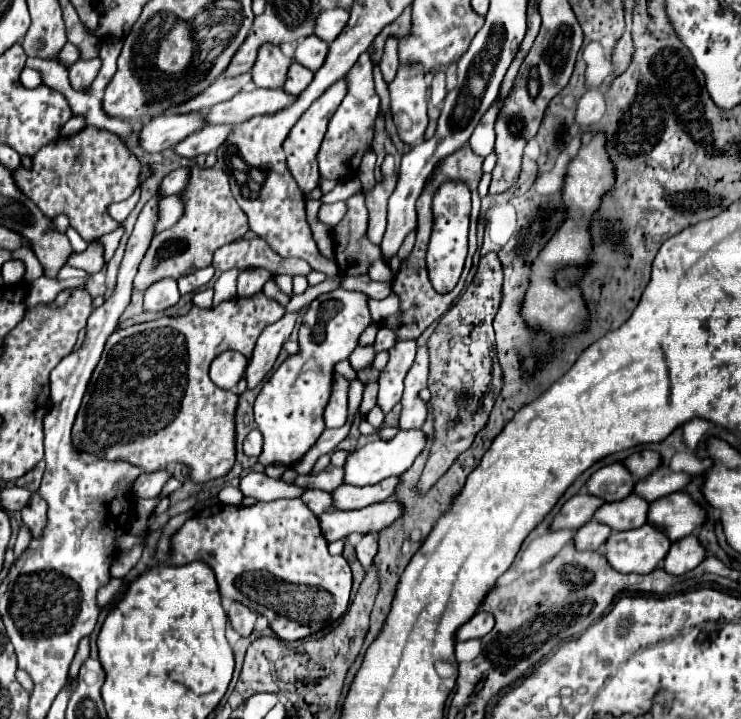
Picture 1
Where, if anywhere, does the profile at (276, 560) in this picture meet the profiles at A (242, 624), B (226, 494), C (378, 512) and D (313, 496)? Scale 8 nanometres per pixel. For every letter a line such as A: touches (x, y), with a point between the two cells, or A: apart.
A: touches (245, 605)
B: touches (229, 504)
C: touches (321, 530)
D: touches (309, 506)

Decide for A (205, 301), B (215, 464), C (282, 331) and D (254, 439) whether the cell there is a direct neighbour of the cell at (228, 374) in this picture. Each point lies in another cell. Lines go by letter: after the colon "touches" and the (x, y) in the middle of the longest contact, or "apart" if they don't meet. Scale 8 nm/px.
A: apart
B: touches (214, 359)
C: touches (245, 368)
D: apart

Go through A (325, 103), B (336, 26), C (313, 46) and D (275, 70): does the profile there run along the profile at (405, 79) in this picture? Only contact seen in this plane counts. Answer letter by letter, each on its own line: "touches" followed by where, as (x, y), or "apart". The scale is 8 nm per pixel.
A: apart
B: apart
C: apart
D: apart

